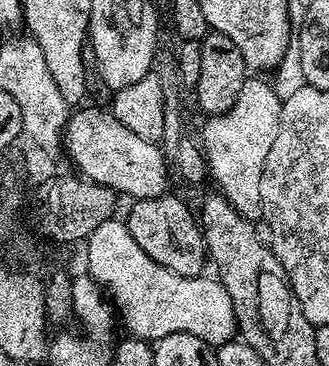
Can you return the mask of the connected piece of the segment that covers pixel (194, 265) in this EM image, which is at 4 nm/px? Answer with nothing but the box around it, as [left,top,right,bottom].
[127,194,207,276]

